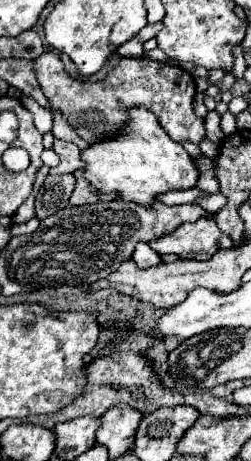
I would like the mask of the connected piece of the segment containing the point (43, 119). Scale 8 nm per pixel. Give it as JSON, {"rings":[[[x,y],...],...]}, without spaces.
{"rings":[[[22,97],[20,103],[32,113],[34,125],[36,125],[36,129],[38,129],[42,135],[48,133],[48,131],[52,131],[52,115],[50,115],[48,109],[42,109],[32,97]]]}

